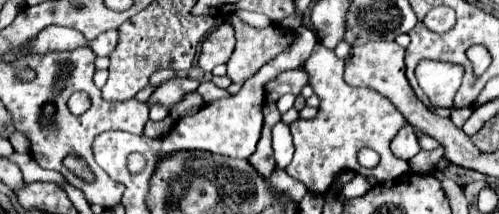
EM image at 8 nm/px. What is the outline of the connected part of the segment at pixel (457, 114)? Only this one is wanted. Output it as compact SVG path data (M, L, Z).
M464 107L464 109L452 109L450 119L452 119L452 123L454 123L454 125L462 127L470 115L472 115L472 107Z

